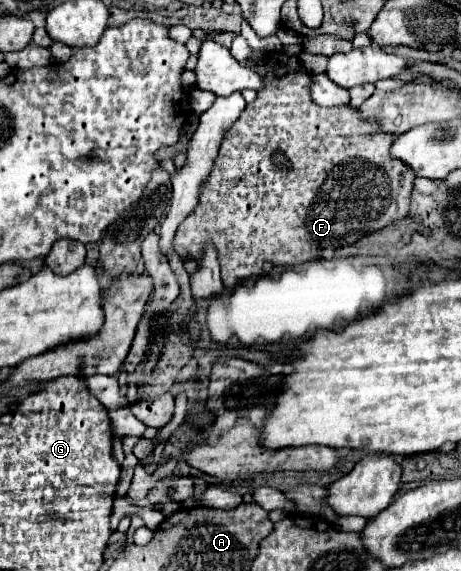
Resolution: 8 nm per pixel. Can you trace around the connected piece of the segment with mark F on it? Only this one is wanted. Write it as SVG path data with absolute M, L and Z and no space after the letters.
M271 52L271 56L261 62L255 64L255 72L259 72L259 76L263 78L265 86L263 90L257 92L257 100L247 104L243 114L237 118L237 122L227 130L227 134L223 136L223 142L221 142L221 148L219 148L219 154L215 158L215 164L213 164L213 170L209 172L209 176L203 180L203 186L201 186L201 196L199 196L199 202L195 206L195 210L179 224L177 232L175 232L175 238L173 238L173 246L177 250L177 254L181 258L187 258L191 256L193 260L201 260L201 252L203 252L203 244L209 240L213 240L217 252L219 252L219 262L221 262L221 278L223 278L223 284L227 288L235 286L239 280L245 280L253 274L261 274L263 272L263 264L269 260L273 262L275 266L283 266L283 268L291 268L291 266L297 266L297 264L305 264L309 260L315 260L319 258L321 250L323 248L343 248L343 246L351 246L355 244L359 238L363 238L365 234L369 232L375 232L391 222L397 222L399 218L405 218L409 214L409 198L411 198L411 190L413 190L413 180L415 176L411 174L411 170L407 170L403 166L403 162L395 162L391 156L389 156L389 148L391 148L391 142L393 142L393 136L391 134L379 134L375 130L375 124L373 122L363 122L359 118L359 112L349 108L349 106L337 106L337 108L323 108L323 106L317 106L311 98L311 74L303 68L301 60L297 56L289 56L289 54L283 54L281 52Z

